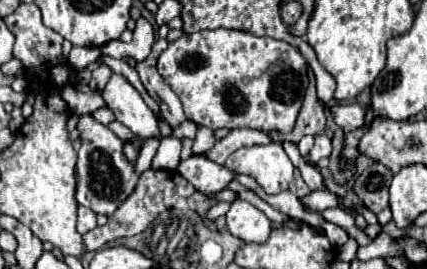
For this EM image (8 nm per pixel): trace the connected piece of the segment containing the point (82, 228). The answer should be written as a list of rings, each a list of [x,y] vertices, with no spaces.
[[[78,206],[78,232],[86,234],[94,228],[96,228],[96,214],[86,206]]]

